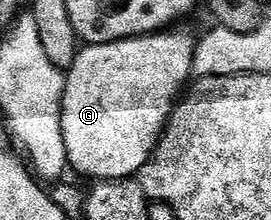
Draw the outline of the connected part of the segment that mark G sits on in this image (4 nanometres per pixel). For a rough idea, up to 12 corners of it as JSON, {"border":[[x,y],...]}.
{"border":[[197,38],[85,44],[62,139],[93,182],[152,158]]}

